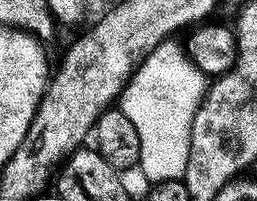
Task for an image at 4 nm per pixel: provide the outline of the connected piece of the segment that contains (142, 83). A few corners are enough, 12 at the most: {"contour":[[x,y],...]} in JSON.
{"contour":[[175,39],[136,65],[118,107],[138,171],[183,180],[210,87]]}

